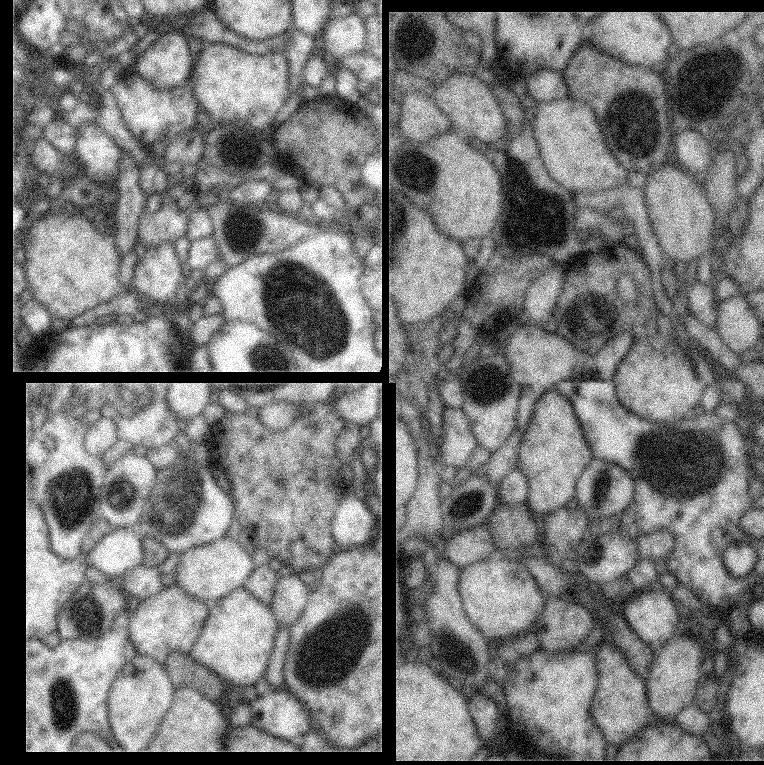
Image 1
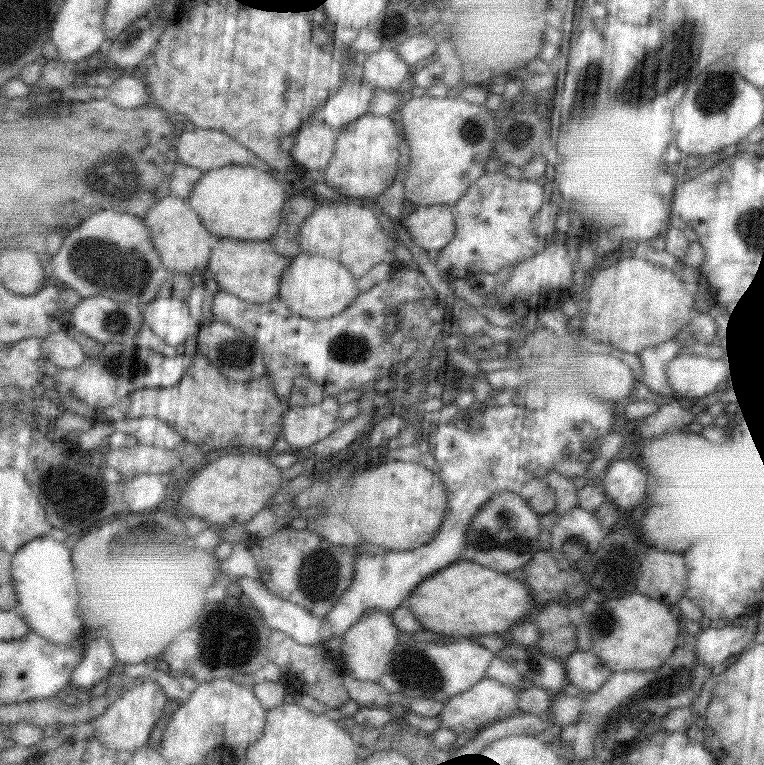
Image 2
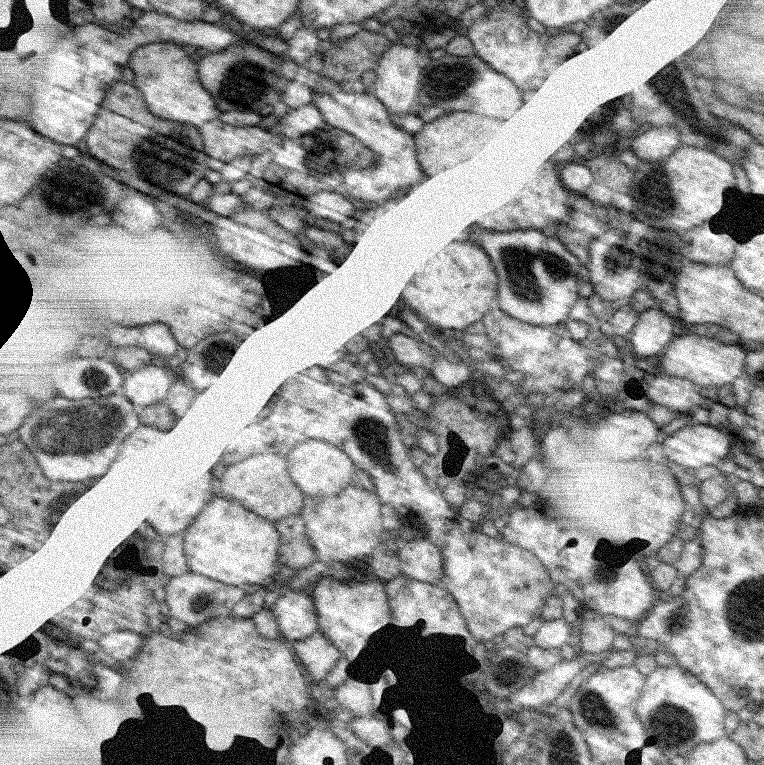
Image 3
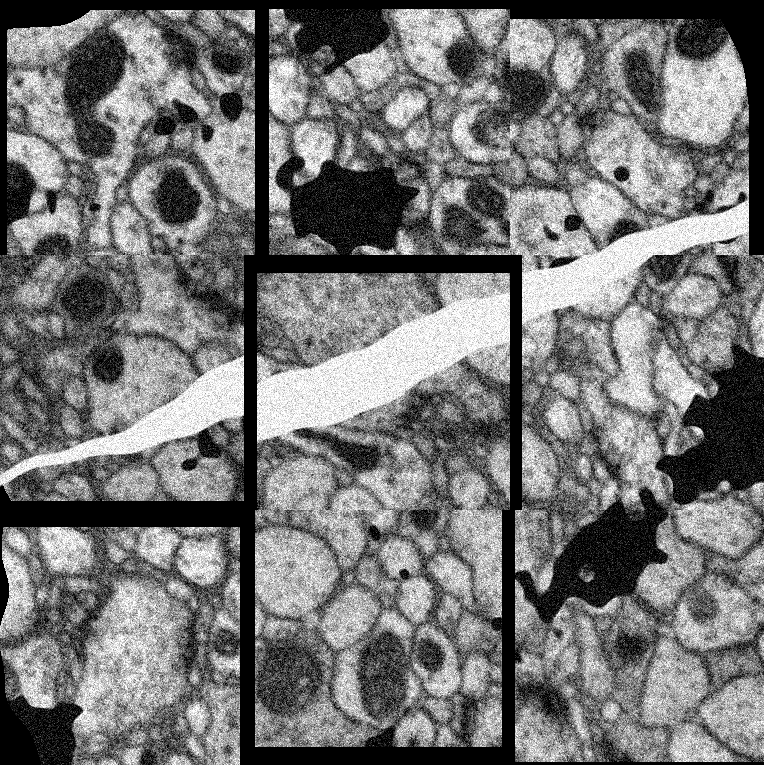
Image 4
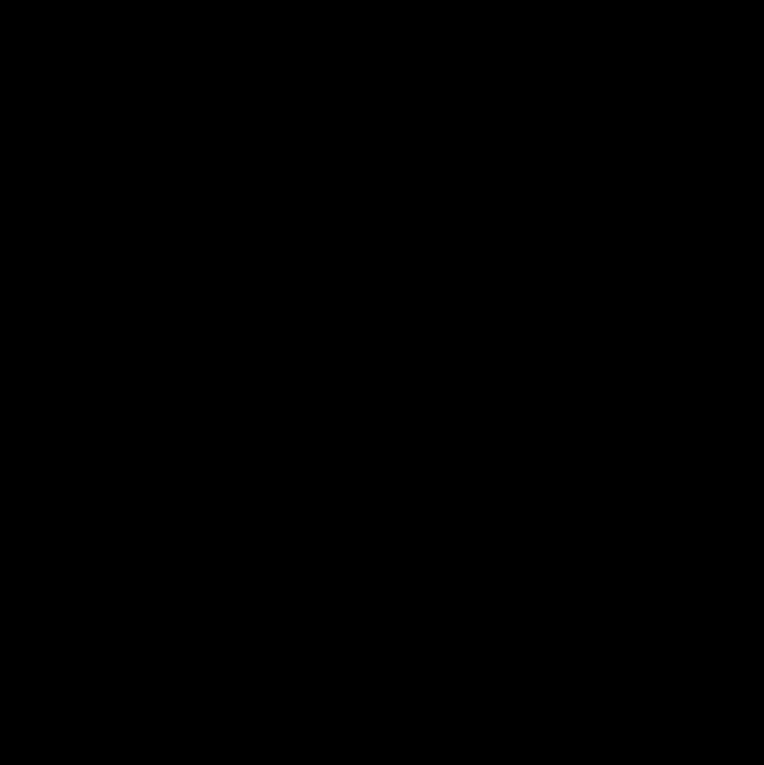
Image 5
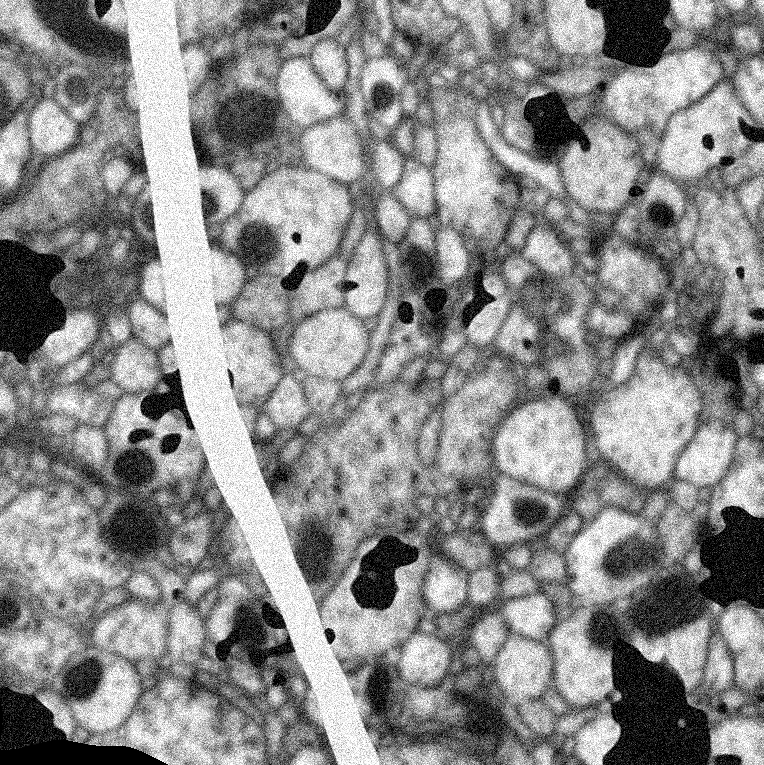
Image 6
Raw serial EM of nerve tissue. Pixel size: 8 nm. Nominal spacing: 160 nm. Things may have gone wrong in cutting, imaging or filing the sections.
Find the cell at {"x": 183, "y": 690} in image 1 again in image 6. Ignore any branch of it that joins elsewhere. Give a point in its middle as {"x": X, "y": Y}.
{"x": 332, "y": 344}

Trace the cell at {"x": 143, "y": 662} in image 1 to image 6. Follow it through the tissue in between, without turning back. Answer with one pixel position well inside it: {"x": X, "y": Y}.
{"x": 366, "y": 277}

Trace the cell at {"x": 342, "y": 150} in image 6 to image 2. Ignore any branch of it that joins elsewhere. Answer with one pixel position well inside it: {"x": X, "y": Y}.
{"x": 181, "y": 241}

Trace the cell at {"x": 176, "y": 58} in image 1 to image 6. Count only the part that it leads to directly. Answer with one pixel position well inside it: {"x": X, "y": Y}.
{"x": 289, "y": 406}

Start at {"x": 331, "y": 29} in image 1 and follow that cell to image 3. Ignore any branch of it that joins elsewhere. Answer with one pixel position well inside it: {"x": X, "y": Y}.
{"x": 354, "y": 694}

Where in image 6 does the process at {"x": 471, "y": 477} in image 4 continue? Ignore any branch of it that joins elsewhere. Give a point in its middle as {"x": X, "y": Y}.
{"x": 452, "y": 259}

